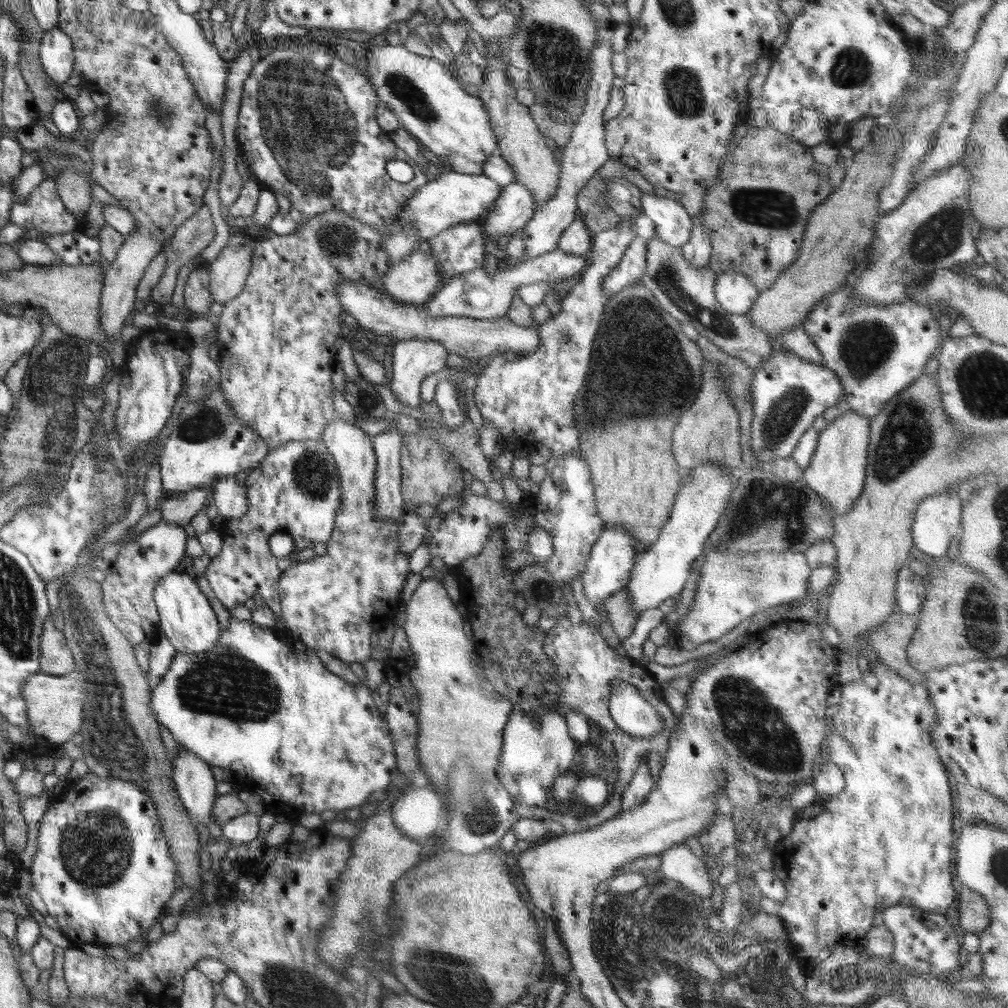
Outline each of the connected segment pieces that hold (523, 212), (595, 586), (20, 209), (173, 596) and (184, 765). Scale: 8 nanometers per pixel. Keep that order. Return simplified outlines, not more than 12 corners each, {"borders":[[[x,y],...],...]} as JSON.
{"borders":[[[520,183],[502,188],[482,217],[484,234],[498,241],[523,230],[534,195]],[[604,528],[582,575],[591,605],[625,588],[638,542]],[[53,172],[10,223],[54,236],[83,230],[62,202]],[[190,575],[154,588],[162,634],[182,654],[220,638],[208,597]],[[180,747],[173,782],[196,829],[218,797],[211,765]]]}

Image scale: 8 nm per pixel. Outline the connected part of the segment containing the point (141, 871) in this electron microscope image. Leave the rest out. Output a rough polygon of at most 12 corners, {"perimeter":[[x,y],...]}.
{"perimeter":[[89,772],[31,884],[74,944],[128,944],[176,892],[150,795]]}

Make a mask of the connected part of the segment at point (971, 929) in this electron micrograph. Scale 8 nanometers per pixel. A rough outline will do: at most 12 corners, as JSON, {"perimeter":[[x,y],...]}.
{"perimeter":[[962,886],[962,932],[982,934],[991,923],[980,893]]}

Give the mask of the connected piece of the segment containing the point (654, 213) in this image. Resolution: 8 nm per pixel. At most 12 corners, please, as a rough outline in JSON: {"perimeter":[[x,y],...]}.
{"perimeter":[[647,192],[638,203],[655,238],[689,242],[695,218],[682,203]]}

